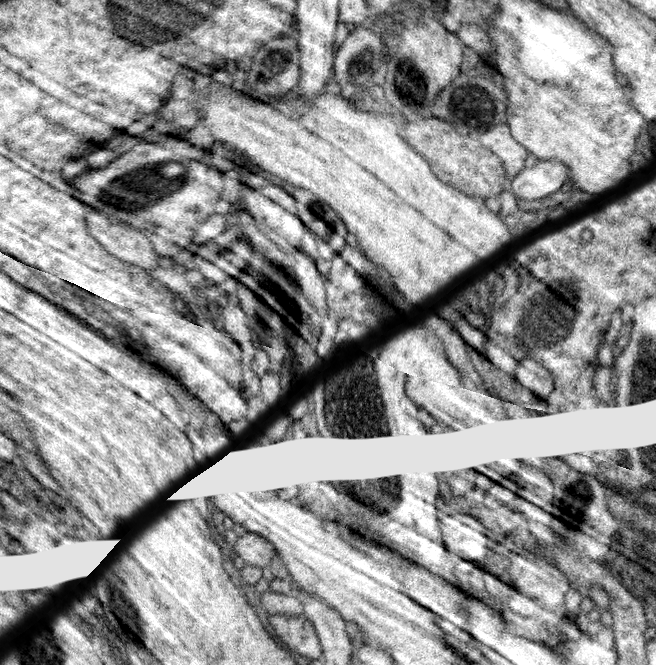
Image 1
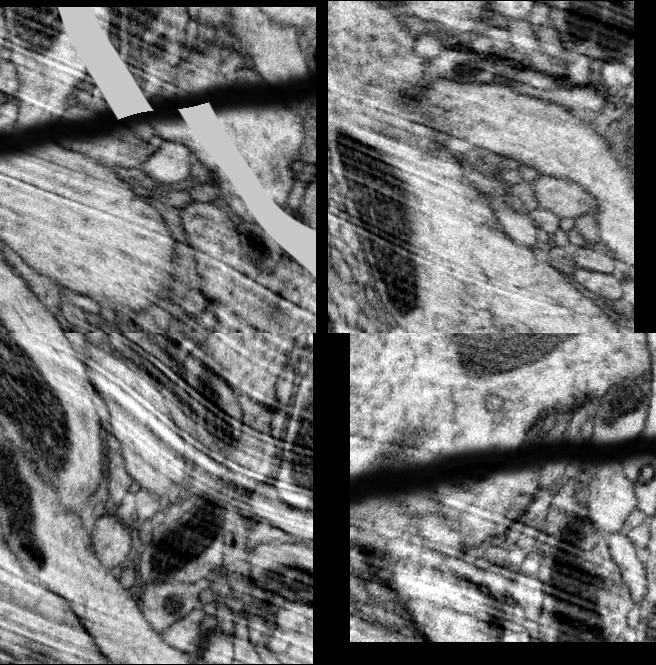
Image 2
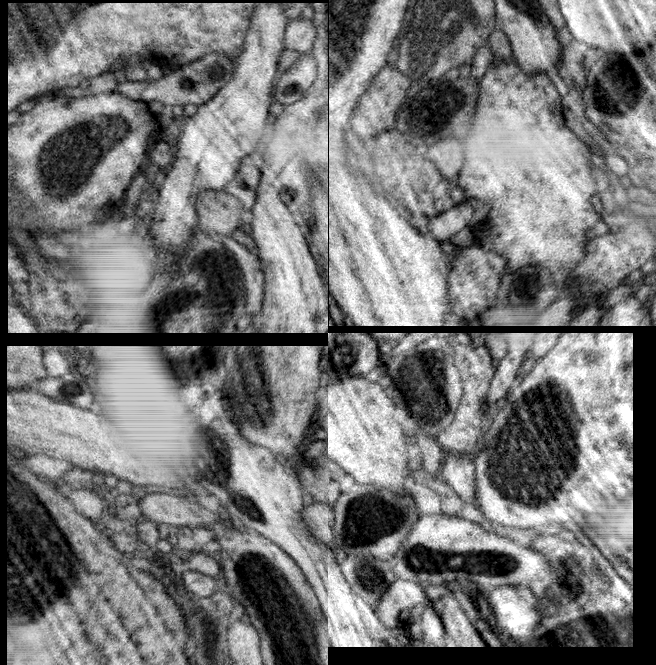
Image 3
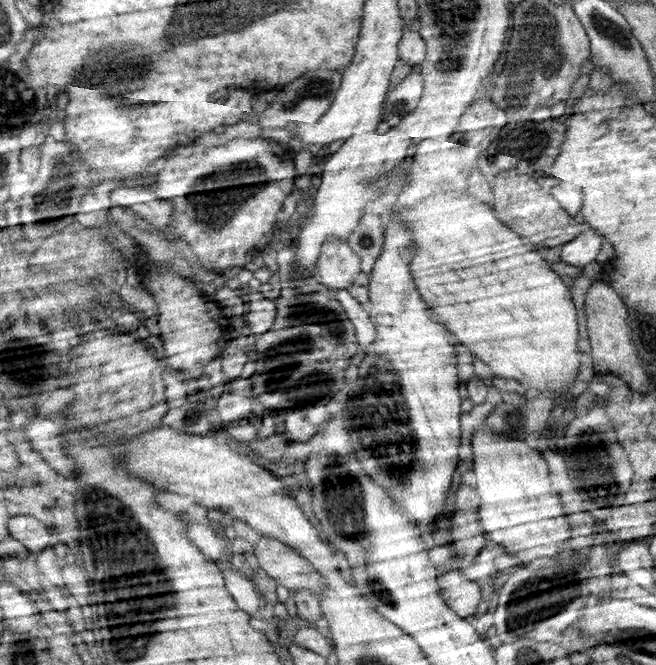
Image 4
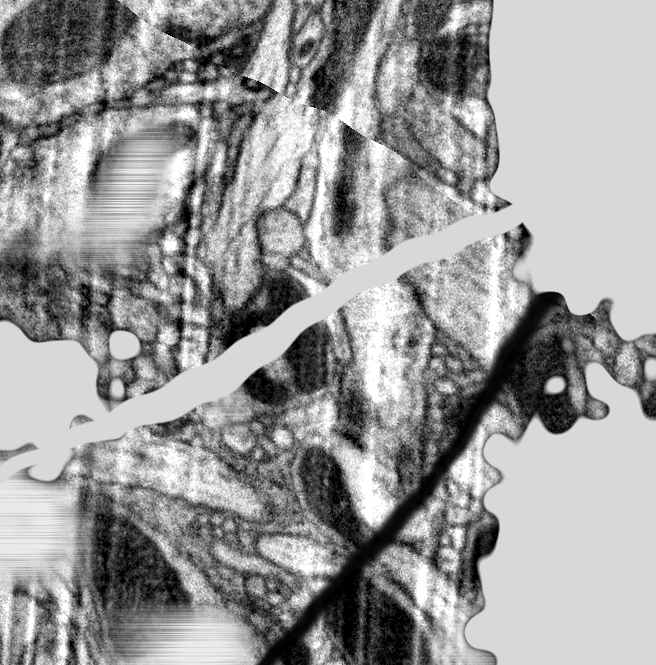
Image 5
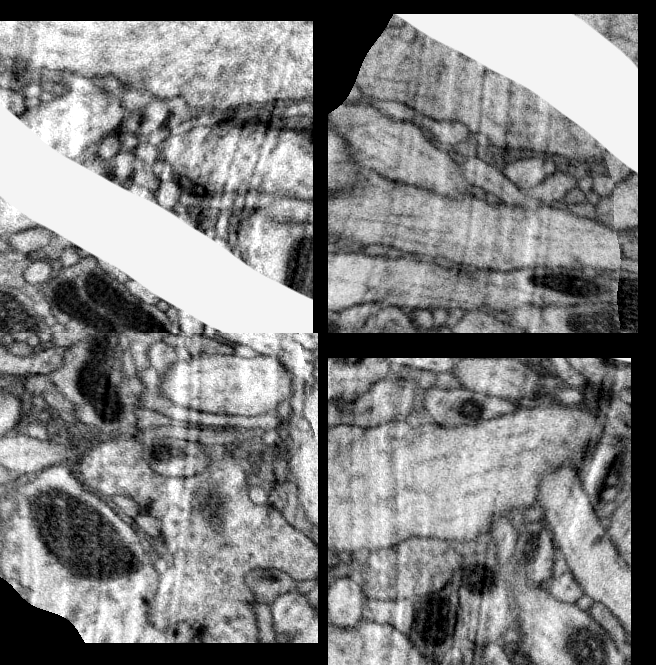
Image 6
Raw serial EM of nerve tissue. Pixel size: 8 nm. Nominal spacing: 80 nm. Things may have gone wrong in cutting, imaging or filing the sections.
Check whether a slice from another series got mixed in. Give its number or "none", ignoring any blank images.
none

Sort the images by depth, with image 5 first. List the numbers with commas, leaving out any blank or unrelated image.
5, 3, 4, 2, 6, 1

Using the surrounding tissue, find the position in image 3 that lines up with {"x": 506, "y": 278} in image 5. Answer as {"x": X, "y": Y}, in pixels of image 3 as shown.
{"x": 401, "y": 267}

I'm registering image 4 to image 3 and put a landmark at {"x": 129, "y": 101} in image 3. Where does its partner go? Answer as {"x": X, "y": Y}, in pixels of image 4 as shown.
{"x": 268, "y": 146}

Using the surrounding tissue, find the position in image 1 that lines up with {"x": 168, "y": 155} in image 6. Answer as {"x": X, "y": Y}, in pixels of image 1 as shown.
{"x": 231, "y": 401}

